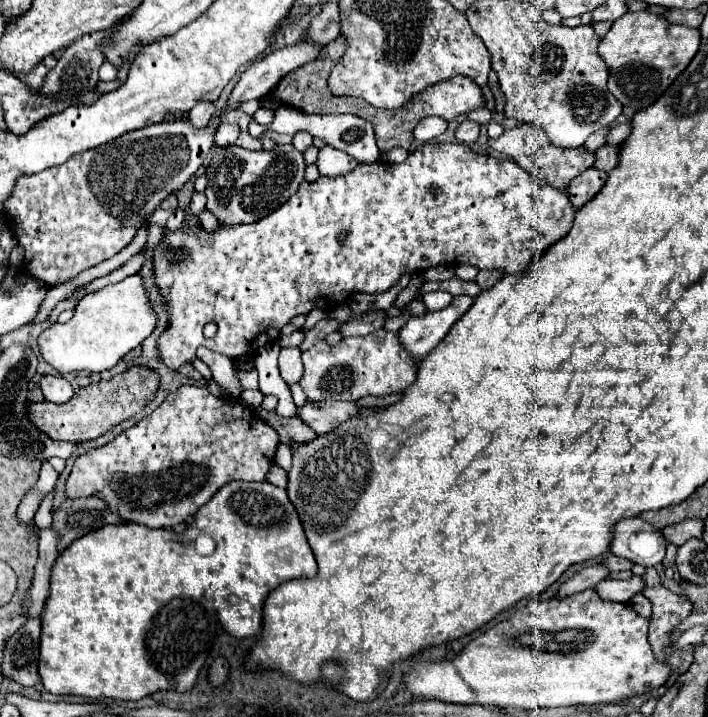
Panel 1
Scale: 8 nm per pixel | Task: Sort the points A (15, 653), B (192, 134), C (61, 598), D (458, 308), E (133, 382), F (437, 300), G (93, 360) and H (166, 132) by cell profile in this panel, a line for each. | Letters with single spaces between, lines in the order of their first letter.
A
B H
C
D
E
F
G

